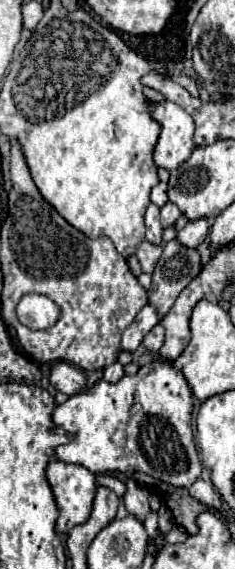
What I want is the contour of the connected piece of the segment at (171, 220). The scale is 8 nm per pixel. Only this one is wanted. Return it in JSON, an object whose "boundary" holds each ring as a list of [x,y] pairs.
{"boundary":[[[166,203],[164,207],[162,207],[162,229],[168,229],[168,227],[172,227],[174,223],[176,223],[176,219],[180,217],[180,211],[178,211],[178,207],[176,205],[170,205],[170,203]]]}

